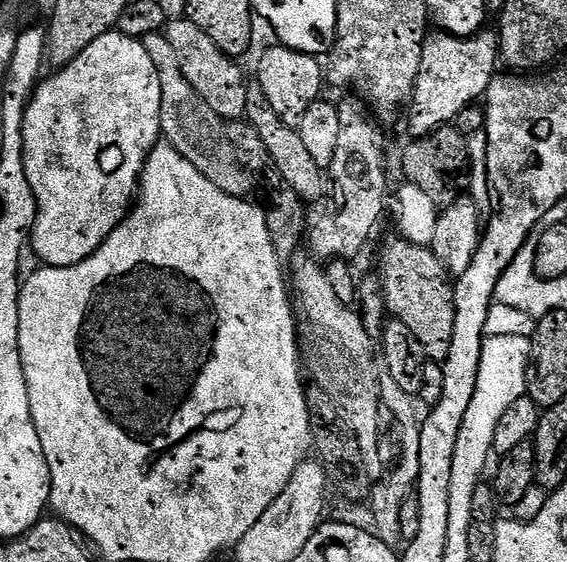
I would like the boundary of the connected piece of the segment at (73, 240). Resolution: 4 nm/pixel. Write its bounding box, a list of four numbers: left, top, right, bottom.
[24,31,162,269]

